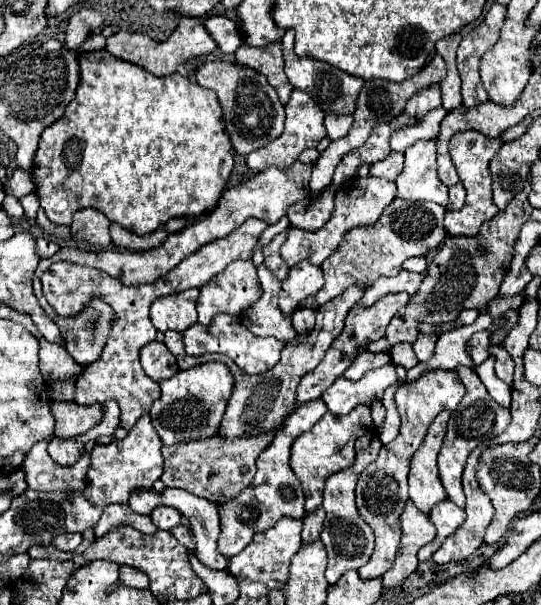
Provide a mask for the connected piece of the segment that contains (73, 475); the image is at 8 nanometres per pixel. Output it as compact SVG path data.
M47 439L35 443L35 447L27 453L21 469L25 471L27 485L37 491L83 491L85 473L89 463L90 452L96 441L85 444L85 451L79 463L71 467L59 467L47 453Z

